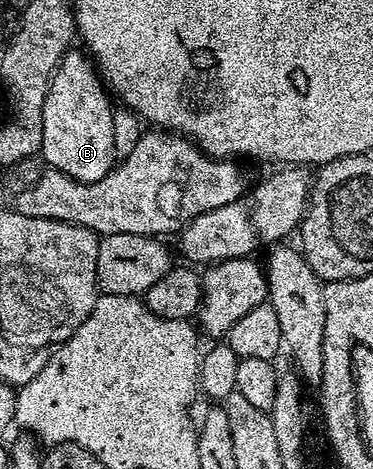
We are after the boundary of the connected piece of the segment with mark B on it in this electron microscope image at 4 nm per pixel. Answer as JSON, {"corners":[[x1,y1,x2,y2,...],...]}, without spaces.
{"corners":[[77,48,67,50,66,55,63,56,58,67,55,68,50,81,48,96,44,100,40,158,46,161,45,165,49,169,64,172,78,182,95,182,114,169,116,165,114,141,112,140,112,116,114,110,112,105,110,106,111,95,108,93,99,71,96,69,95,63,81,49,79,50]]}

